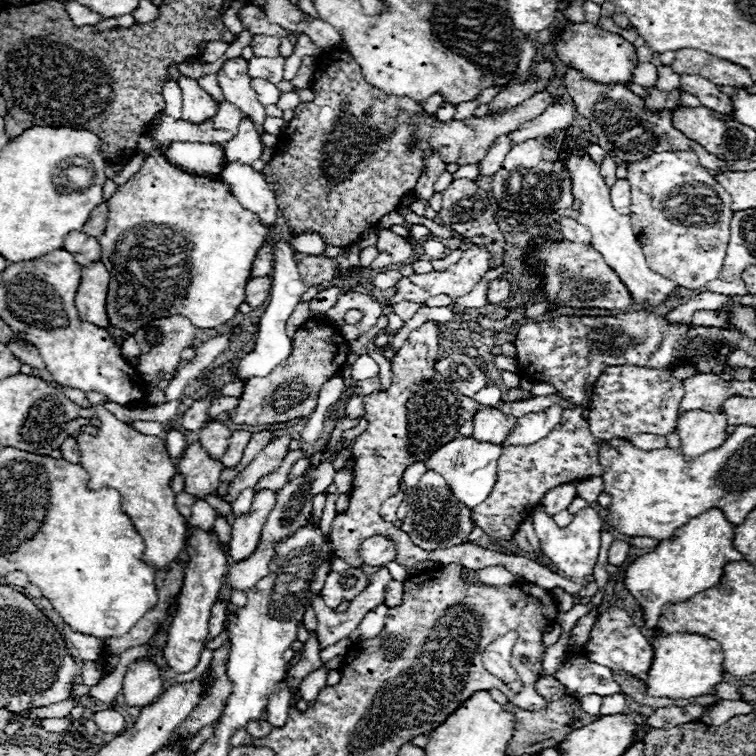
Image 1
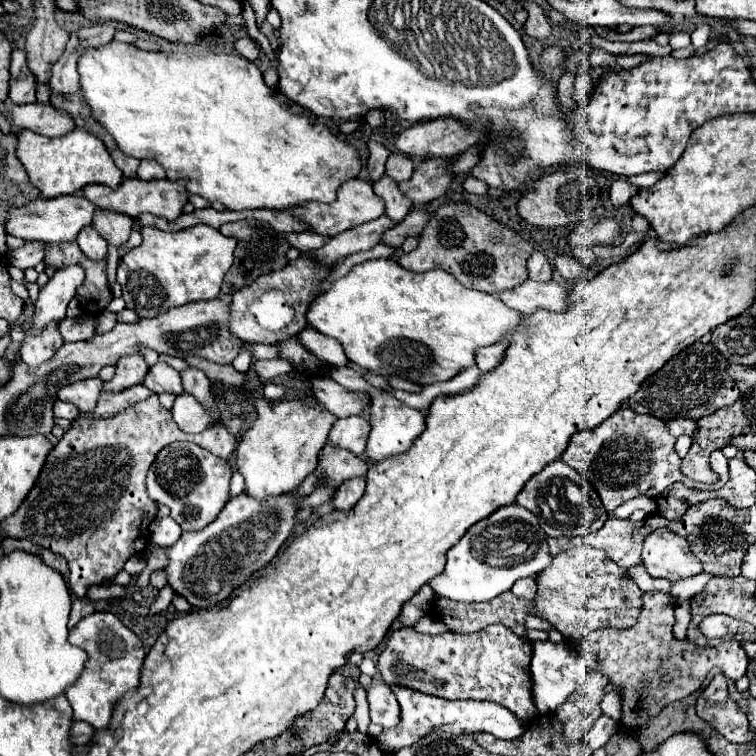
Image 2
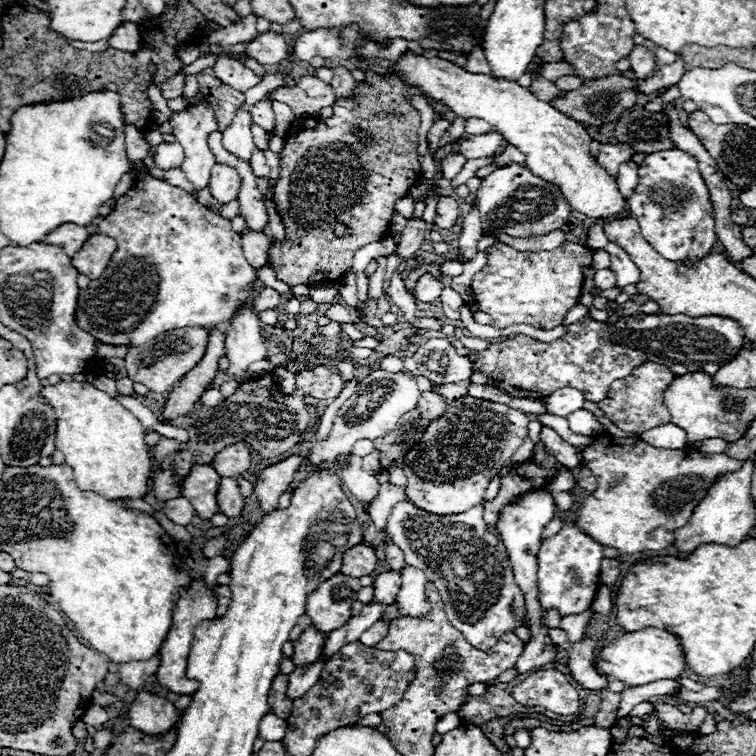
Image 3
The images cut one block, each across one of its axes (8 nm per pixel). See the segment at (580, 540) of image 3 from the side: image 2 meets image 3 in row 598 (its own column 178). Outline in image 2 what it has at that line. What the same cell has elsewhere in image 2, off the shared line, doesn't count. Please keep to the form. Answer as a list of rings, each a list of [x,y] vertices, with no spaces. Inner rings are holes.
[[[294,492],[270,496],[270,500],[254,500],[246,494],[230,498],[214,524],[200,532],[184,532],[174,546],[166,548],[170,558],[166,566],[168,584],[194,608],[214,608],[278,554],[296,526],[300,506],[302,498]]]

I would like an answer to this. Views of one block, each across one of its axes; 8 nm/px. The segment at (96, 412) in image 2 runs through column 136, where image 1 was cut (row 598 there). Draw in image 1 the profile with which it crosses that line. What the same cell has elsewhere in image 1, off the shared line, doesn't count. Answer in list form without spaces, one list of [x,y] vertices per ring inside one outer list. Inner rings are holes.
[[[390,580],[390,582],[388,582],[386,598],[384,598],[384,604],[386,604],[388,608],[394,608],[394,606],[400,606],[400,604],[402,604],[402,596],[404,596],[402,586],[404,586],[404,582],[400,582],[400,580]]]

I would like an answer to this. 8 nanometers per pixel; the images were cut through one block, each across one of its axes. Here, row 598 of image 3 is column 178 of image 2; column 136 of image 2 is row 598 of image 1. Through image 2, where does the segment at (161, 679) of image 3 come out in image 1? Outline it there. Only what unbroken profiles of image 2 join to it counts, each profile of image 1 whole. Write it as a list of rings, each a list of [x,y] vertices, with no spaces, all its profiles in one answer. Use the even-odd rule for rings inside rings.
[[[196,528],[188,540],[188,564],[184,570],[184,584],[178,594],[178,606],[176,606],[176,612],[172,614],[168,640],[164,646],[164,660],[168,668],[172,668],[176,674],[190,672],[198,664],[208,638],[210,608],[220,594],[226,574],[228,574],[228,560],[216,534],[208,534]]]

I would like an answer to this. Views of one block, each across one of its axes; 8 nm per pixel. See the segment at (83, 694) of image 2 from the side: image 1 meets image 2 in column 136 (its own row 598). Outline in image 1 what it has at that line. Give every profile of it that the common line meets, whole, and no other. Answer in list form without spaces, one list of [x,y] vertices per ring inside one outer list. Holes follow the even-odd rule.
[[[712,508],[700,514],[696,520],[684,524],[684,528],[680,528],[680,532],[676,532],[672,540],[662,540],[654,552],[640,556],[628,566],[624,584],[642,606],[648,628],[656,630],[658,616],[664,604],[688,600],[690,596],[716,586],[720,582],[724,564],[744,558],[734,548],[732,538],[734,524],[730,524],[726,516],[718,512],[718,508]]]

